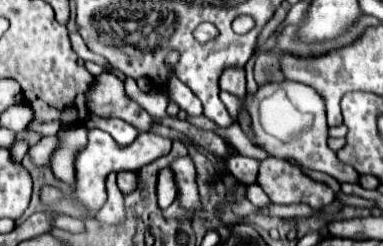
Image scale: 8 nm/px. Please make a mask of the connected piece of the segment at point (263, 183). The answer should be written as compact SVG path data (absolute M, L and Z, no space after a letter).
M276 157L260 161L258 185L278 205L306 203L314 211L322 211L334 201L334 191L328 185L312 181L288 161Z

